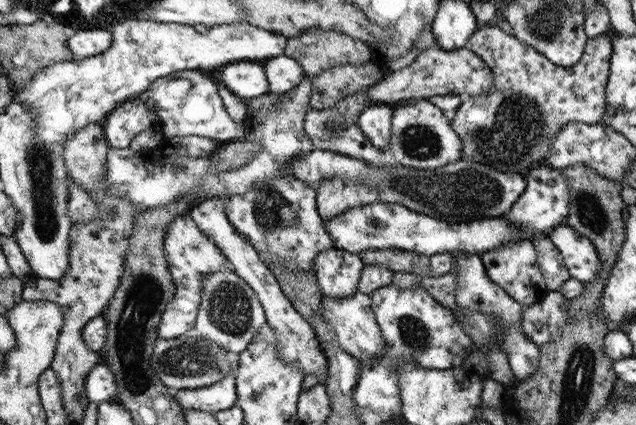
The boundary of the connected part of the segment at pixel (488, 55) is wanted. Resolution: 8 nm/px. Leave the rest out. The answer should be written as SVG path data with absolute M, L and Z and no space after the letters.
M485 23L479 26L465 47L475 51L487 66L495 73L495 85L490 93L464 97L456 116L451 121L463 142L463 160L447 164L441 169L422 170L396 164L394 168L369 165L358 158L350 158L344 154L315 149L285 163L292 176L304 180L308 186L318 189L324 179L348 179L356 184L365 185L366 189L380 190L378 201L400 204L410 207L420 214L442 218L450 223L462 224L483 218L494 218L506 215L518 198L527 192L530 166L534 162L546 159L551 151L551 141L560 133L560 129L570 123L596 125L604 116L606 102L604 90L610 76L611 54L614 52L614 37L610 33L602 33L587 41L586 52L580 57L578 64L564 68L556 66L545 55L540 54L533 46L523 43L503 25Z

